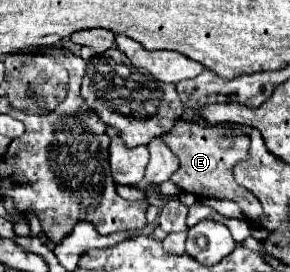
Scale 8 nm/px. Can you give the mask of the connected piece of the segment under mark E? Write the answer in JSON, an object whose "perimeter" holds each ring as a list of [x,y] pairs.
{"perimeter":[[[177,120],[175,128],[171,132],[161,134],[165,144],[171,148],[171,152],[179,158],[179,170],[171,176],[171,180],[183,190],[191,192],[199,198],[219,198],[219,200],[233,200],[243,210],[247,222],[251,226],[259,224],[259,218],[263,216],[261,202],[255,198],[255,194],[247,192],[247,188],[239,186],[233,178],[233,158],[235,164],[247,158],[251,140],[245,136],[239,128],[223,128],[223,126],[205,126],[193,120]]]}

